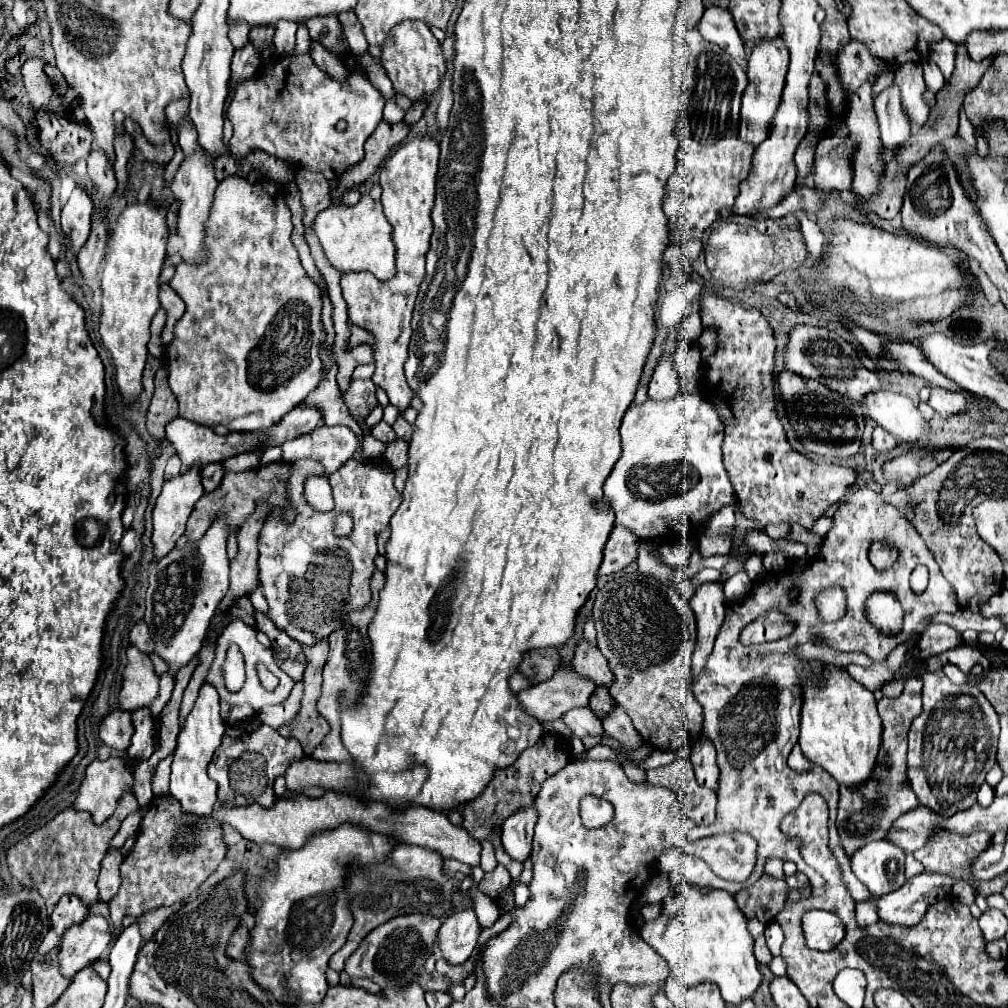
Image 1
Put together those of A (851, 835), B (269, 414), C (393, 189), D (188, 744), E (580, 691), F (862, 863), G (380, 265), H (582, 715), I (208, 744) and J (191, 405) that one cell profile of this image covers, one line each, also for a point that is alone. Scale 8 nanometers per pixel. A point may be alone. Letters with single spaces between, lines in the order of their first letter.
A
B J
C
D I
E
F
G
H

